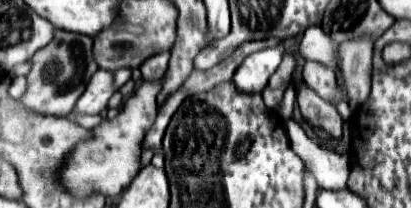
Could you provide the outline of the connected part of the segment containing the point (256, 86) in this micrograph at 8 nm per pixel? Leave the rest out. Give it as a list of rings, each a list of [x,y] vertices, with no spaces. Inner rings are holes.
[[[283,43],[253,53],[251,59],[245,59],[233,75],[233,83],[239,91],[245,93],[261,93],[269,81],[269,77],[277,71],[283,59],[285,47]]]

